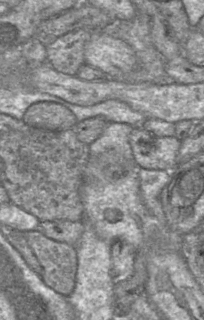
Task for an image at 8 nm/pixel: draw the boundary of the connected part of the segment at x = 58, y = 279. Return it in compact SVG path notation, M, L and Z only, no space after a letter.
M37 230L27 231L25 236L42 266L42 281L57 293L68 297L76 283L78 261L75 247L50 239Z

